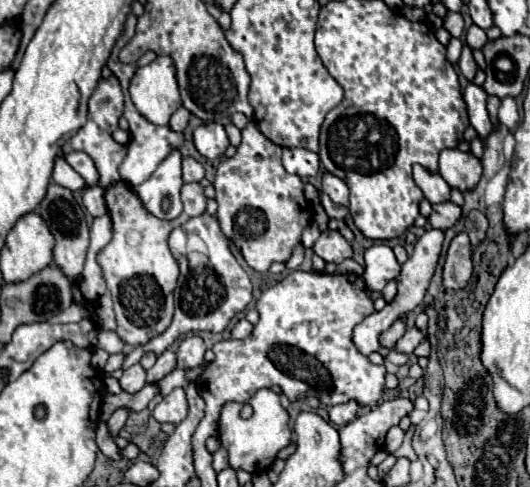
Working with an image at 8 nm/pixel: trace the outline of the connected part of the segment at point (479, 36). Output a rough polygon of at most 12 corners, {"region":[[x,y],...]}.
{"region":[[478,25],[466,31],[466,43],[482,49],[488,41],[486,31]]}

